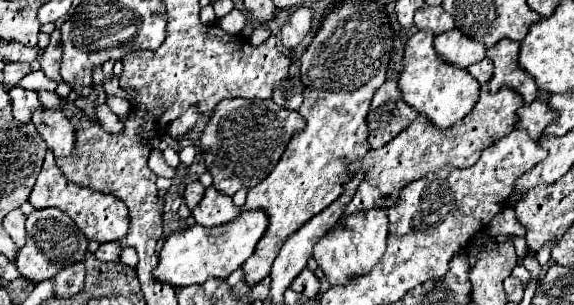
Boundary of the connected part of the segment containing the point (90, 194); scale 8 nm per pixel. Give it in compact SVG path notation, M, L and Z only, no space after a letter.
M48 151L46 157L44 157L42 171L40 171L40 175L36 179L36 185L34 185L28 201L36 209L44 209L44 207L62 209L68 217L72 217L72 221L82 229L82 233L90 241L106 243L106 241L122 239L128 233L128 209L126 209L126 205L120 199L112 197L112 195L104 195L104 193L94 191L94 189L84 189L84 187L78 187L78 185L66 181L64 175L60 173L60 169L54 163L52 151Z

